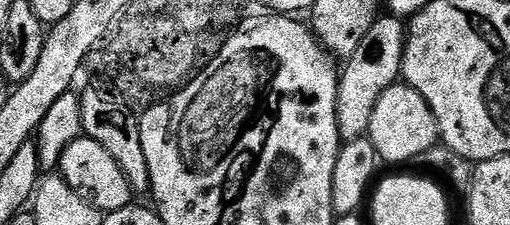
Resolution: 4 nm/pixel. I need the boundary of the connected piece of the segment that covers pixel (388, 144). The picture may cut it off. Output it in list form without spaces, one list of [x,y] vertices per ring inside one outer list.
[[[404,84],[388,86],[375,104],[375,113],[371,115],[371,124],[367,135],[369,142],[375,144],[375,152],[382,163],[412,163],[427,148],[438,145],[437,121],[423,96],[415,88]]]

